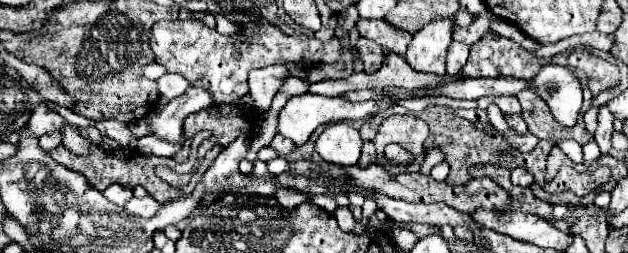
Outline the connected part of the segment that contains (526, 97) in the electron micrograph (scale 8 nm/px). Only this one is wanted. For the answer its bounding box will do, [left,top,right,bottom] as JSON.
[516,83,595,143]

